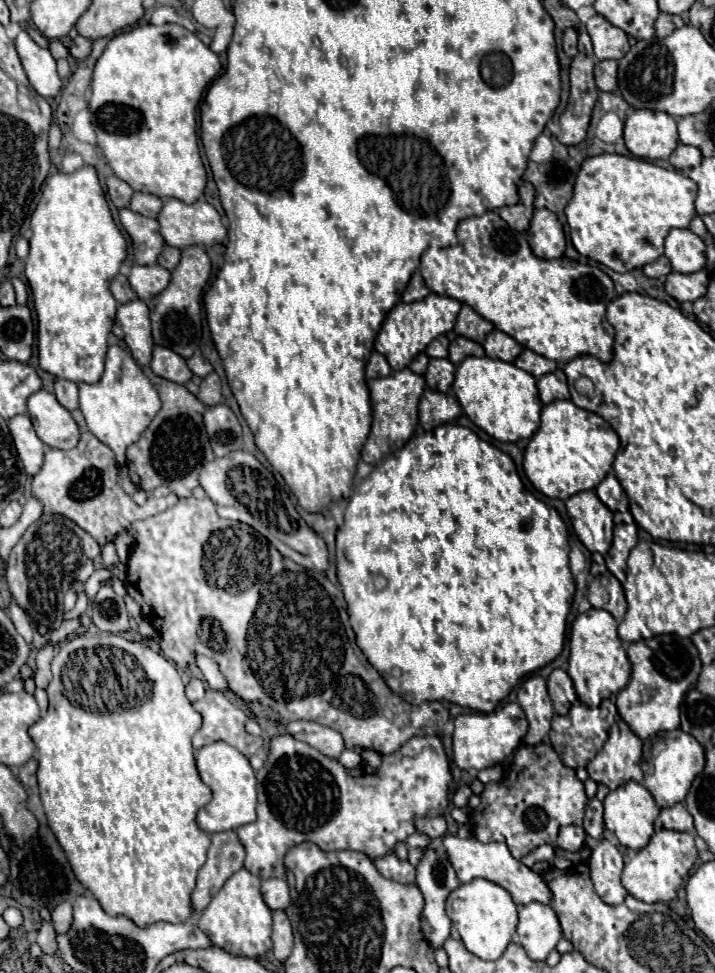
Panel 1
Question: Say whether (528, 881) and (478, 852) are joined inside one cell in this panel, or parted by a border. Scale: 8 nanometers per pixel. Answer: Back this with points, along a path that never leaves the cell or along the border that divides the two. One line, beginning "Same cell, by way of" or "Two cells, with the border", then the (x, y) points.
Same cell, by way of (500, 874)

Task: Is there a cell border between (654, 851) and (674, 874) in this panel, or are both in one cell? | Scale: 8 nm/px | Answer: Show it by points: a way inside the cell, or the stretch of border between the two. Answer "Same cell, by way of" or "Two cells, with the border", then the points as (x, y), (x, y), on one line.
Same cell, by way of (673, 875)

